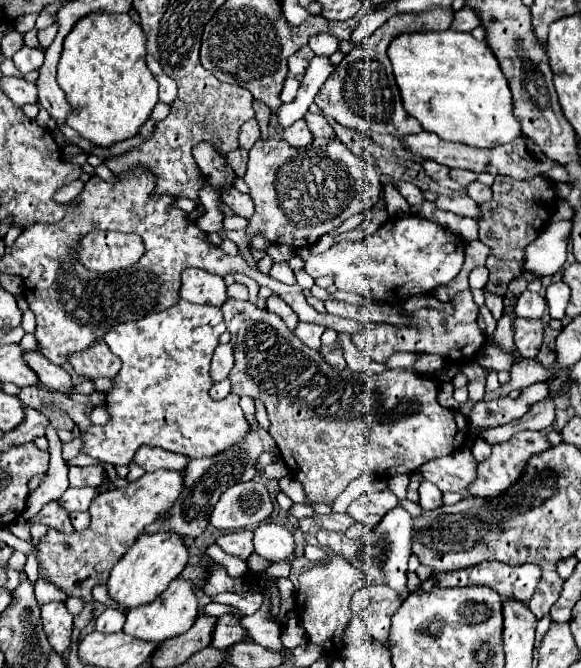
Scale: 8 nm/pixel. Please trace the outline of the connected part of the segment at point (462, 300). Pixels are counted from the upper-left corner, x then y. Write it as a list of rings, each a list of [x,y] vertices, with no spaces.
[[[464,290],[460,294],[456,294],[456,298],[452,300],[456,312],[454,314],[442,314],[438,310],[418,310],[418,312],[412,312],[412,318],[416,320],[416,328],[402,328],[402,326],[392,326],[392,324],[368,324],[362,332],[356,332],[352,334],[352,342],[356,344],[356,348],[380,362],[380,364],[386,364],[388,358],[396,352],[430,352],[430,354],[440,354],[440,356],[446,356],[448,360],[454,360],[454,362],[470,362],[476,358],[478,350],[484,346],[486,342],[486,336],[482,334],[482,330],[478,328],[478,306],[476,302],[472,300],[472,294],[470,290]]]

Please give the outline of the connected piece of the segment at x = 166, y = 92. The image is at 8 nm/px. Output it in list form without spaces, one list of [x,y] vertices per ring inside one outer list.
[[[160,74],[156,80],[160,84],[160,102],[172,104],[176,98],[176,82],[172,78],[168,78],[166,74]]]

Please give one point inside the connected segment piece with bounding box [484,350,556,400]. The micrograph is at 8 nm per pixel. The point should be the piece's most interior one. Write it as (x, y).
(524, 372)

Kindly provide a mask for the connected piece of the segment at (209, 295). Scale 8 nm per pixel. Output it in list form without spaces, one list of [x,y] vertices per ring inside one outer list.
[[[186,268],[182,272],[182,288],[180,288],[180,298],[188,300],[192,304],[212,304],[212,306],[222,306],[226,302],[226,284],[224,278],[196,270],[196,268]]]

